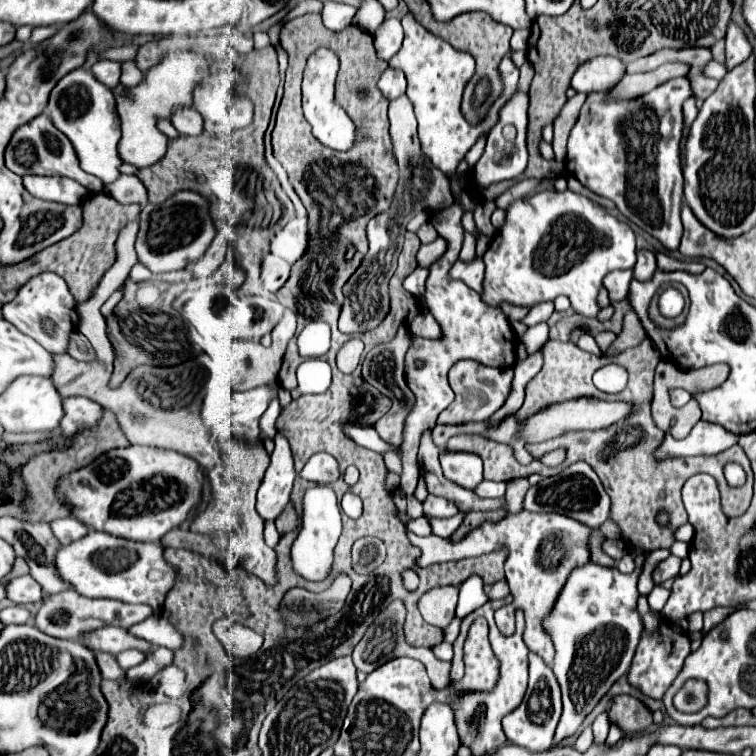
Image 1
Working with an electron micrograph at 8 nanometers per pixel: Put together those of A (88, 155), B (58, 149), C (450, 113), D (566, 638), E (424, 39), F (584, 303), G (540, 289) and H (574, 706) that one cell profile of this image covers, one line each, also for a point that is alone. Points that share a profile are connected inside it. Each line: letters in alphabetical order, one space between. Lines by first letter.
A
B
C E
D H
F G

